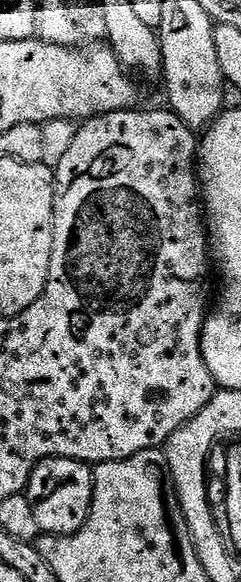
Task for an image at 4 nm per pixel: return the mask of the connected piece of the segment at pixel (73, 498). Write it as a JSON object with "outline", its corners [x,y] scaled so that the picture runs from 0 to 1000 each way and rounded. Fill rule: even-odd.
{"outline":[[[195,787],[158,796],[116,826],[112,852],[141,873],[141,887],[170,919],[290,921],[357,900],[382,878],[382,854],[390,852],[386,802],[361,794],[290,790],[286,787]]]}

